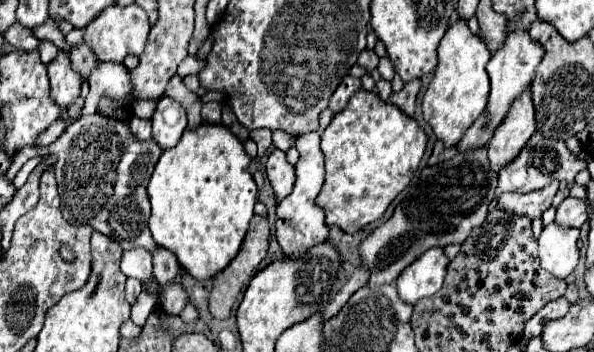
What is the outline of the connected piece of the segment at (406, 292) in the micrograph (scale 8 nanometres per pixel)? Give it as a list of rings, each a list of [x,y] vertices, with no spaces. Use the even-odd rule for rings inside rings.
[[[441,247],[425,251],[421,259],[415,259],[397,277],[397,289],[401,299],[405,303],[415,305],[419,299],[437,293],[447,275],[447,265],[449,265],[449,257]]]

